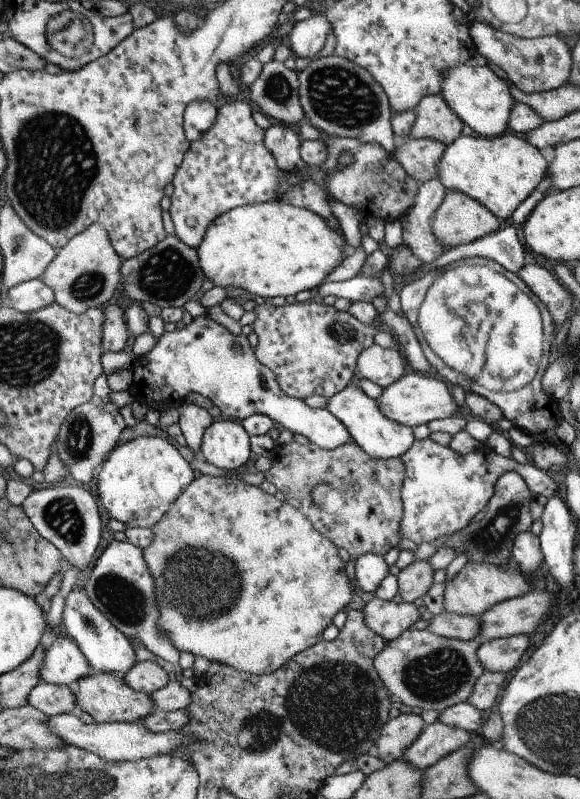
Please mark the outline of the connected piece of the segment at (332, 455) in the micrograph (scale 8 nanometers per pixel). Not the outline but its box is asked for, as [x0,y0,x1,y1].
[265,441,406,560]

